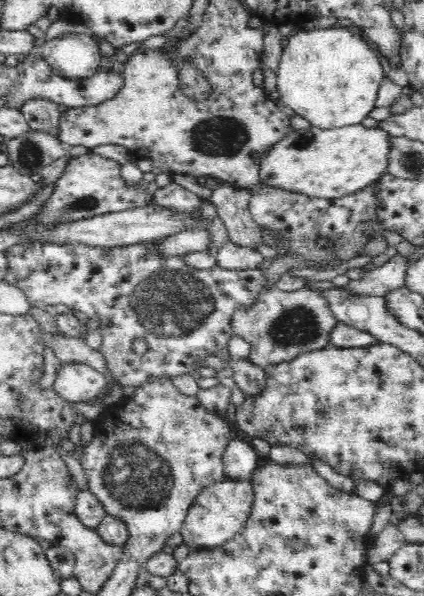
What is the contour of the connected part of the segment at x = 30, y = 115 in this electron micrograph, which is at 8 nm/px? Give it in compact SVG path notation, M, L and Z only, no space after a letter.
M30 100L21 111L32 131L48 134L50 137L60 137L62 113L58 110L58 105L43 100Z

